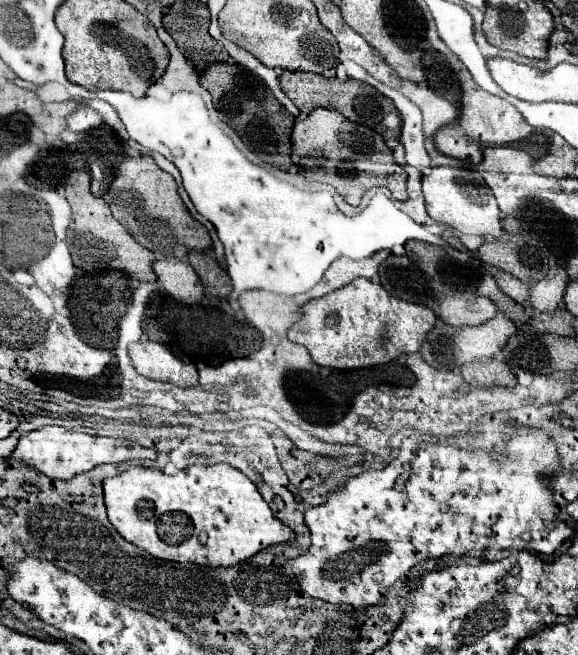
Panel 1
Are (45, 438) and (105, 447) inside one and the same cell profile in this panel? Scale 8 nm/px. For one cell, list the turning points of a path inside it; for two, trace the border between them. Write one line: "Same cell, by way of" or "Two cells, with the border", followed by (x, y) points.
Same cell, by way of (45, 442)

